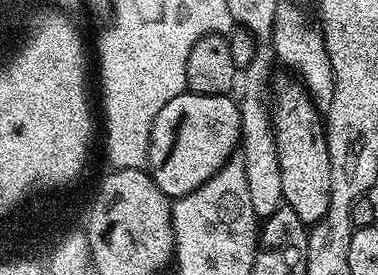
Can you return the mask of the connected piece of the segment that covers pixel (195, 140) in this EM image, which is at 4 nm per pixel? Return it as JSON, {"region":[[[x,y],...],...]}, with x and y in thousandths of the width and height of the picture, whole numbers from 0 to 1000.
{"region":[[[497,335],[463,349],[463,364],[442,364],[431,393],[421,393],[421,422],[405,429],[405,462],[394,498],[392,629],[405,636],[410,669],[452,727],[495,713],[495,698],[516,698],[526,669],[548,669],[590,596],[619,571],[638,513],[638,389],[614,371],[606,342],[579,349],[537,349]]]}

